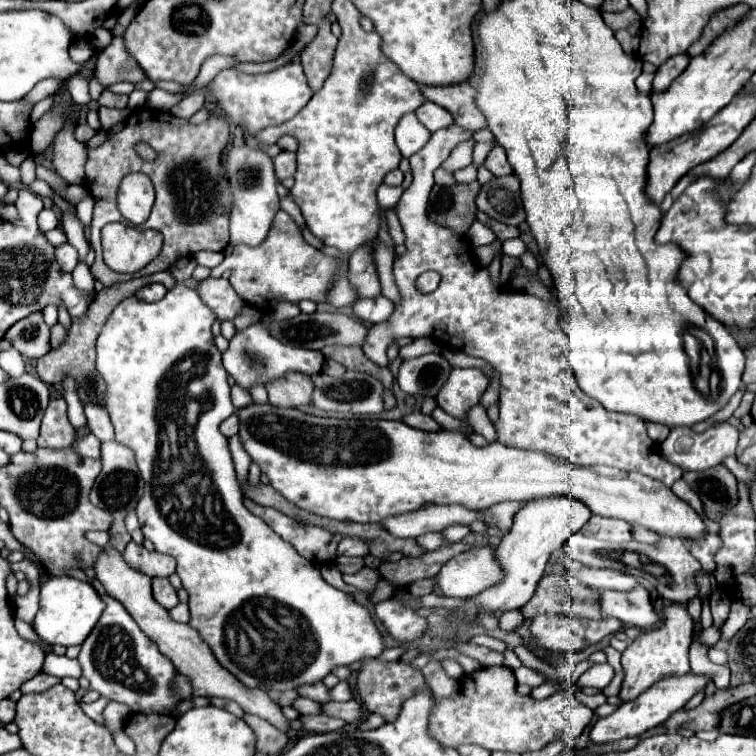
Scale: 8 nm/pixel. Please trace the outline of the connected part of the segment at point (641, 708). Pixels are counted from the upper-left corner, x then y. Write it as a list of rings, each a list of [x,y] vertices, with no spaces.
[[[698,674],[662,678],[660,682],[650,686],[644,694],[640,694],[634,702],[624,702],[616,708],[614,714],[606,718],[598,718],[590,730],[590,740],[594,744],[604,744],[604,742],[616,742],[622,738],[630,738],[630,736],[640,736],[646,730],[652,730],[660,726],[664,720],[668,720],[672,712],[680,710],[700,688],[706,686],[706,682],[708,682],[708,676],[698,676]]]

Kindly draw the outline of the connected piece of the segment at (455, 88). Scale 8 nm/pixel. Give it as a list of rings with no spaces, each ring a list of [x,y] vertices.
[[[458,82],[450,86],[420,86],[424,98],[446,108],[454,122],[470,132],[486,128],[486,118],[474,102],[474,88],[470,82]]]

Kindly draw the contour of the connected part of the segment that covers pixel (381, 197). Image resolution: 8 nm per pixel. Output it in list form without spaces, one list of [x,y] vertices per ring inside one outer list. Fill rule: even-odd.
[[[382,184],[378,188],[378,204],[386,210],[386,208],[394,208],[396,202],[400,200],[402,196],[402,186],[388,186],[388,184]]]

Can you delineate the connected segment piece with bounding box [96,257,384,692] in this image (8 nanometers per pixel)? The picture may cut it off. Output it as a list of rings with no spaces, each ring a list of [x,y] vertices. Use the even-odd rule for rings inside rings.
[[[189,257],[180,258],[168,269],[172,275],[180,276],[176,278],[176,286],[158,302],[148,304],[148,302],[140,302],[138,298],[126,298],[124,302],[120,302],[114,312],[110,314],[110,318],[106,320],[100,336],[98,336],[98,344],[96,344],[96,352],[98,352],[98,360],[96,360],[96,368],[102,374],[102,378],[106,380],[108,386],[108,396],[106,396],[106,410],[110,414],[110,420],[114,424],[116,430],[116,442],[122,446],[128,446],[130,450],[134,450],[136,454],[136,462],[142,474],[142,480],[146,482],[146,490],[142,500],[136,506],[136,514],[142,526],[142,532],[148,540],[152,540],[154,548],[162,554],[170,554],[176,558],[178,562],[178,576],[182,580],[184,590],[188,592],[188,606],[190,606],[190,626],[198,630],[200,638],[204,638],[204,642],[210,646],[212,654],[216,656],[216,660],[230,672],[234,674],[244,686],[248,688],[260,688],[260,690],[294,690],[302,684],[312,684],[318,680],[324,680],[334,668],[338,666],[350,666],[354,662],[362,662],[366,658],[376,658],[382,650],[384,650],[384,642],[382,636],[370,616],[370,612],[360,606],[350,594],[340,592],[332,586],[328,586],[324,582],[324,578],[320,576],[320,568],[304,558],[300,558],[300,554],[296,554],[296,550],[292,550],[292,546],[288,546],[288,542],[284,542],[280,536],[276,536],[276,532],[272,532],[272,528],[268,524],[264,524],[258,516],[254,516],[252,512],[248,512],[242,504],[242,490],[234,472],[234,462],[232,462],[232,454],[228,448],[228,438],[224,438],[224,434],[220,434],[218,426],[224,418],[228,418],[230,414],[236,412],[236,408],[232,406],[230,400],[230,384],[228,384],[228,374],[222,366],[222,358],[220,352],[214,344],[214,336],[212,336],[212,322],[216,320],[216,314],[204,304],[204,300],[200,298],[200,294],[196,294],[194,290],[186,288],[182,282],[189,278],[197,263]],[[190,404],[198,406],[198,414],[196,420],[190,422],[188,418],[188,408]],[[194,512],[200,512],[200,516],[204,518],[194,518]]]

